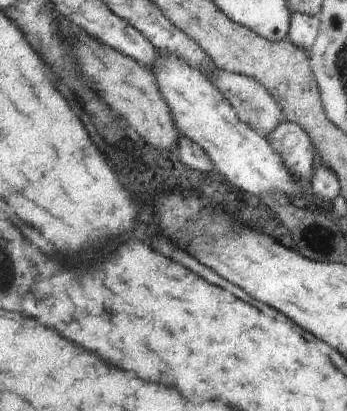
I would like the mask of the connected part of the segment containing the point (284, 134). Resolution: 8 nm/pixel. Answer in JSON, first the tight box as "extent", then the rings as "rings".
{"extent":[269,121,315,179],"rings":[[[285,121],[269,135],[269,141],[271,145],[275,145],[275,151],[283,155],[287,167],[295,169],[297,175],[303,175],[307,179],[313,177],[315,141],[311,141],[307,129],[303,129],[295,121]]]}

